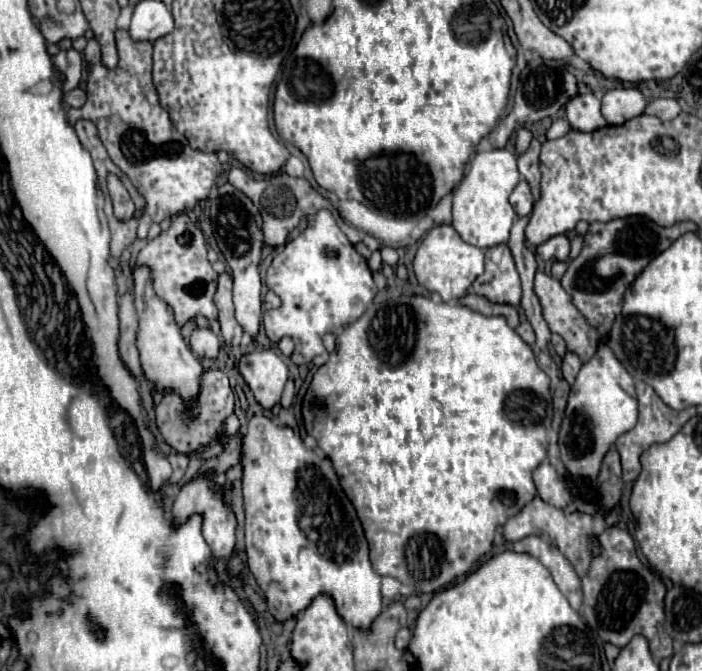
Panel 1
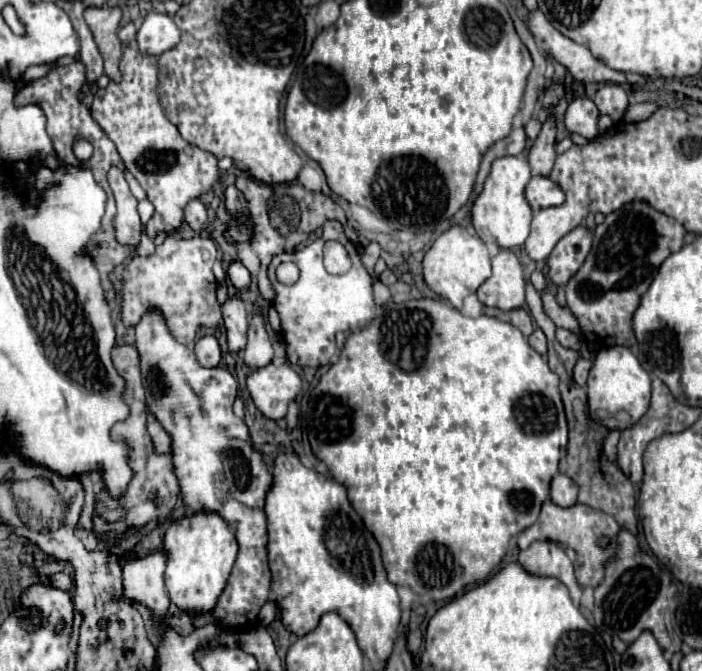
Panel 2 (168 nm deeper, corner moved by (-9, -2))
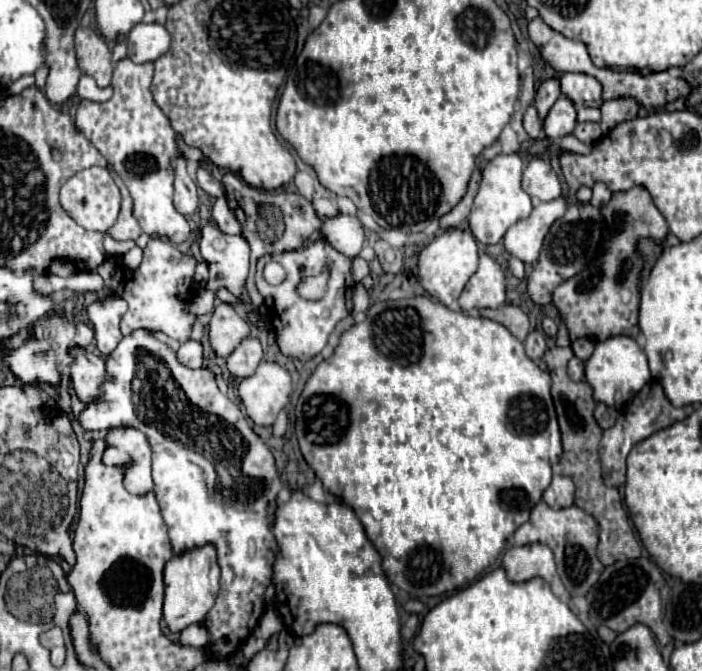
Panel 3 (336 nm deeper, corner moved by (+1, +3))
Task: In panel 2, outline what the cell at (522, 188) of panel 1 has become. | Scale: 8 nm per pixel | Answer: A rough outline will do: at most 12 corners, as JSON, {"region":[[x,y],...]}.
{"region":[[532,178],[526,200],[532,210],[558,206],[564,192],[550,178]]}

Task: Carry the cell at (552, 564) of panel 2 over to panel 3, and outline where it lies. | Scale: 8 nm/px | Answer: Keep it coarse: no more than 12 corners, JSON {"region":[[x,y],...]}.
{"region":[[542,543],[510,547],[502,567],[512,583],[542,577],[562,595],[554,555]]}

